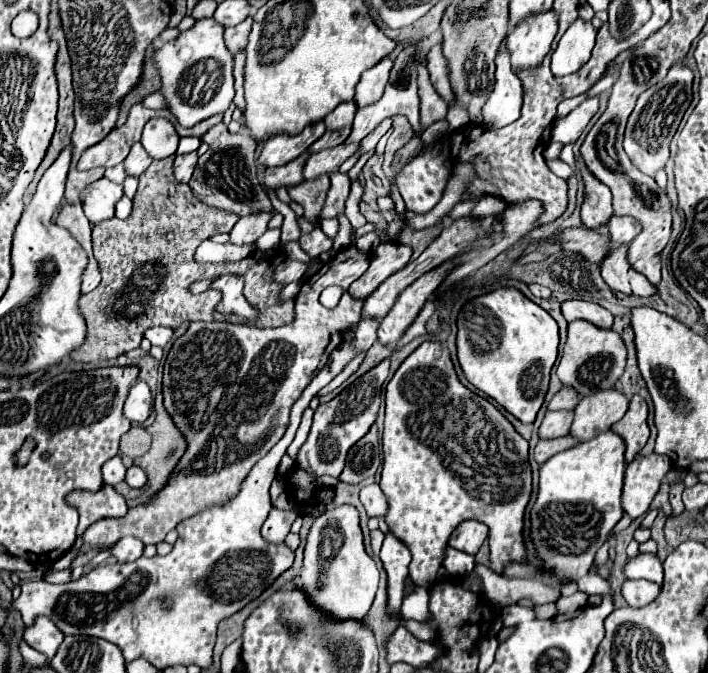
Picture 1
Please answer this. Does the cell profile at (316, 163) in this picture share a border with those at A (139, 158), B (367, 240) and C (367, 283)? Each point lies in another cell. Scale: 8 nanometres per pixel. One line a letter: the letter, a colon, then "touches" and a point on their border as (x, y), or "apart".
A: apart
B: apart
C: apart

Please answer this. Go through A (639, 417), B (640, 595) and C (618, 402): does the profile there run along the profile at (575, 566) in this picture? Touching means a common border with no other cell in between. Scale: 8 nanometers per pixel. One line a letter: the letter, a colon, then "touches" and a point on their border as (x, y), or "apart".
A: touches (624, 443)
B: apart
C: touches (595, 436)

